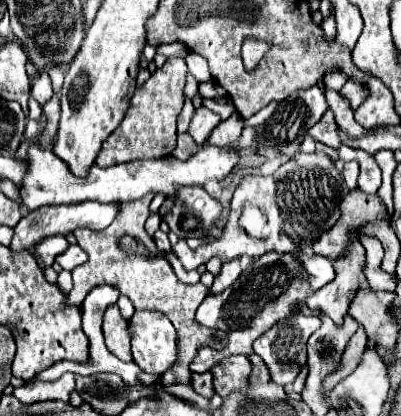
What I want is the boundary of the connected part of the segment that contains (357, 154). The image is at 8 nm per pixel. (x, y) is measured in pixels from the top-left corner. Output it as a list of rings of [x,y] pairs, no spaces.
[[[346,145],[338,147],[339,158],[343,161],[356,160],[360,163],[360,179],[358,185],[364,193],[374,195],[380,185],[382,185],[382,175],[380,175],[380,167],[376,163],[376,159],[372,155],[368,155],[366,151],[360,149],[350,149]]]

